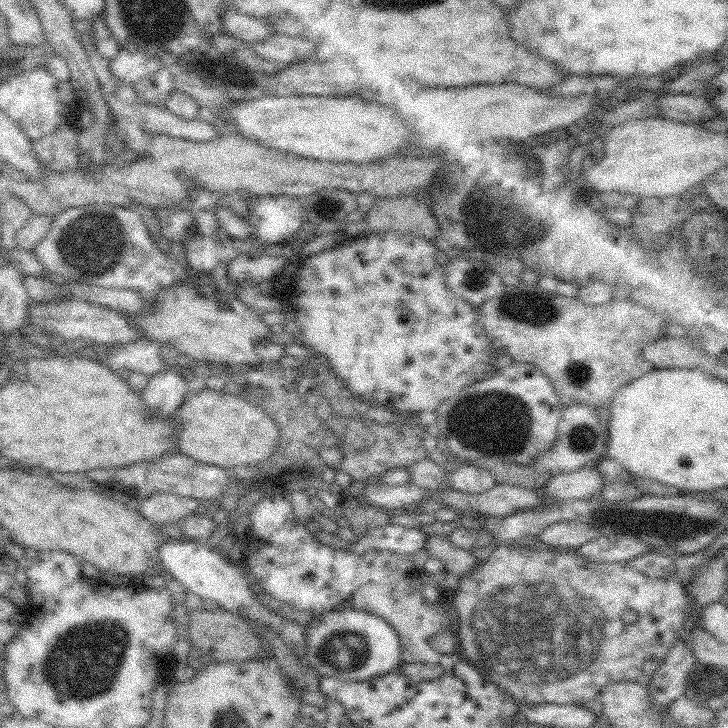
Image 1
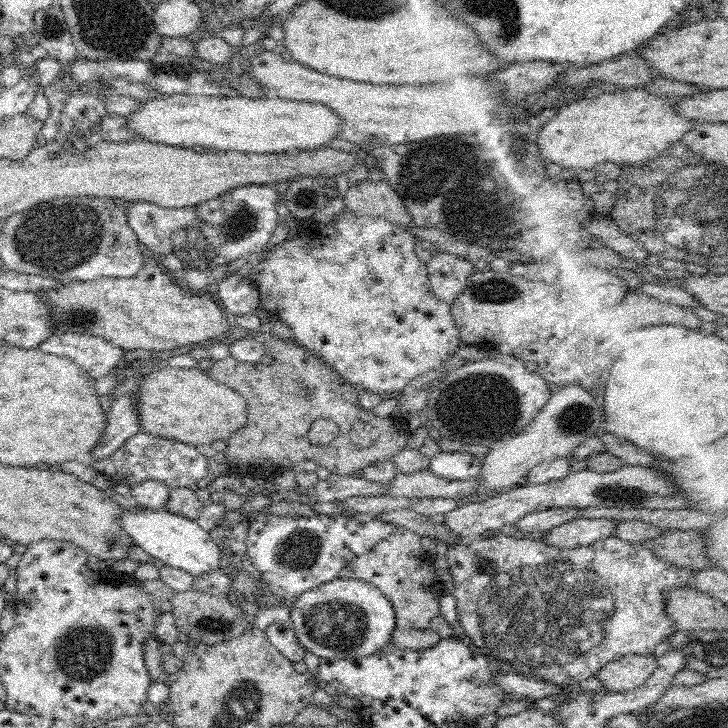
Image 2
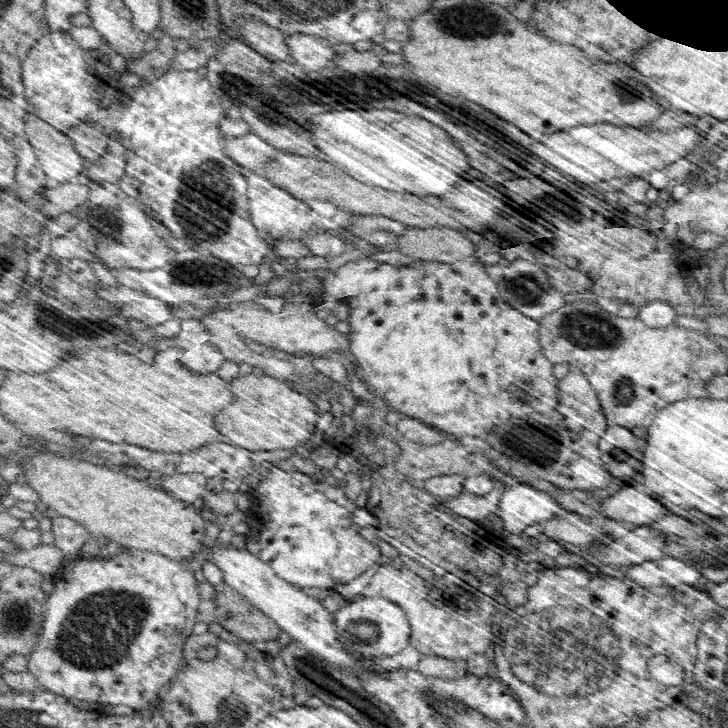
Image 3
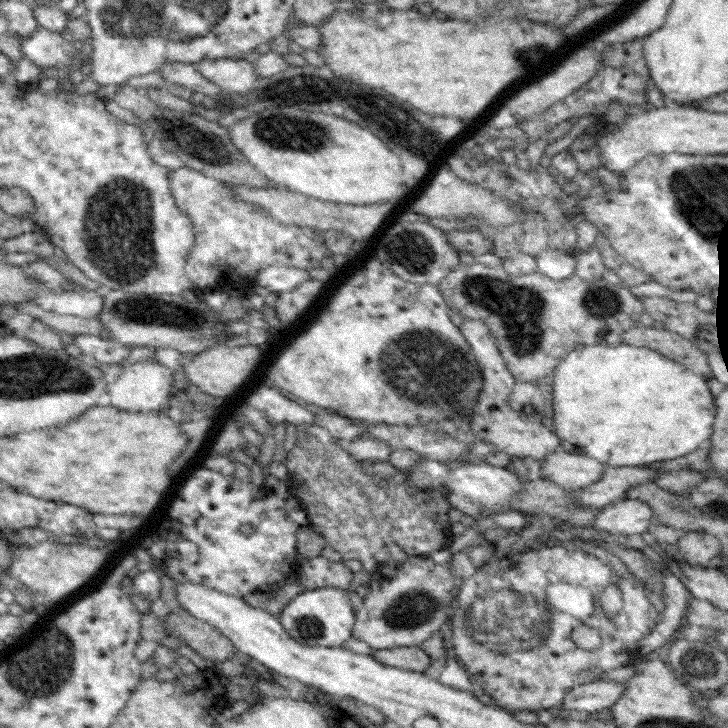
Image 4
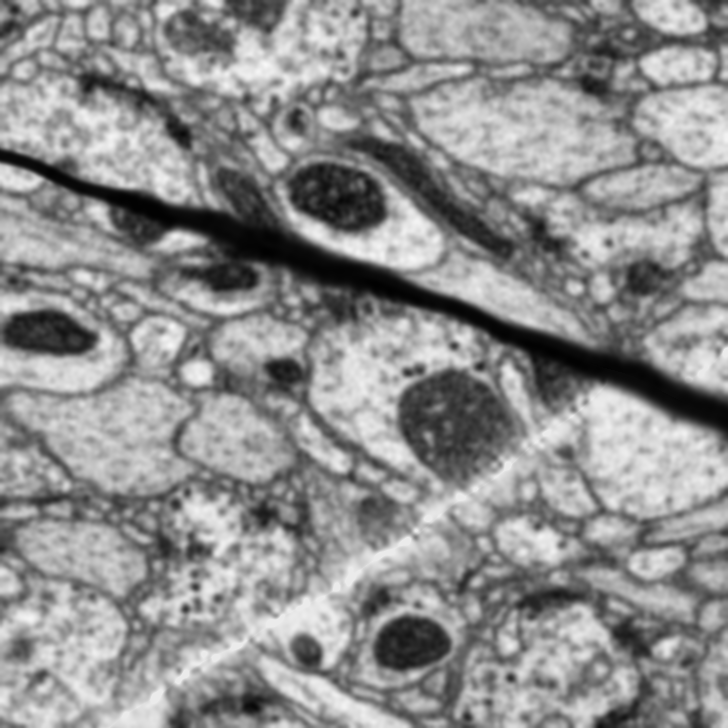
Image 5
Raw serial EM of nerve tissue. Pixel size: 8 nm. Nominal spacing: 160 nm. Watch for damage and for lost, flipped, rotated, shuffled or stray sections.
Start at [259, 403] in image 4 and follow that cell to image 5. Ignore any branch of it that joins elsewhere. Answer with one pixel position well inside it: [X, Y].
[323, 451]

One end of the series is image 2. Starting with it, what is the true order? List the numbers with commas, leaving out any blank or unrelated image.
2, 1, 3, 4, 5

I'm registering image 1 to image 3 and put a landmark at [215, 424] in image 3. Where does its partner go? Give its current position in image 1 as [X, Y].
[197, 450]

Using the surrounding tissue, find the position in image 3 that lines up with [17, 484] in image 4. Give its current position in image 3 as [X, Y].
[88, 422]

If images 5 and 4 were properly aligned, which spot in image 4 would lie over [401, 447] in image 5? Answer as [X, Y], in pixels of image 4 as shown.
[387, 402]

